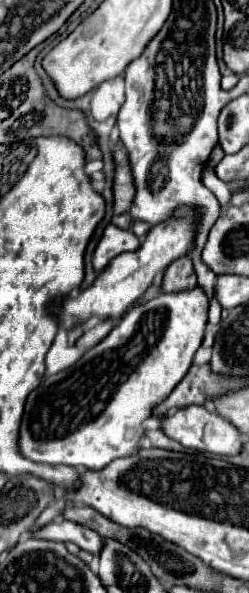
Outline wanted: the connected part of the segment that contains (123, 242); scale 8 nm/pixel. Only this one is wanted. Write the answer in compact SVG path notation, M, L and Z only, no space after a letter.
M108 225L96 251L94 251L94 269L96 273L100 273L102 269L106 269L106 265L120 253L124 251L134 251L138 249L140 241L138 237L132 233L132 231L124 231L124 229L118 229L116 225Z

